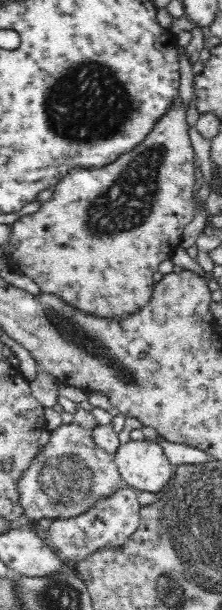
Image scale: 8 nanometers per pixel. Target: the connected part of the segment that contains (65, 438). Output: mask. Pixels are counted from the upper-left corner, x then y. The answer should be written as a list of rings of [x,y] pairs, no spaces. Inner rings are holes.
[[[72,423],[61,425],[51,432],[47,445],[38,451],[24,477],[18,482],[21,506],[32,524],[40,519],[70,518],[91,509],[101,497],[113,497],[118,490],[121,473],[115,464],[115,453],[109,453],[97,446],[92,431]]]

